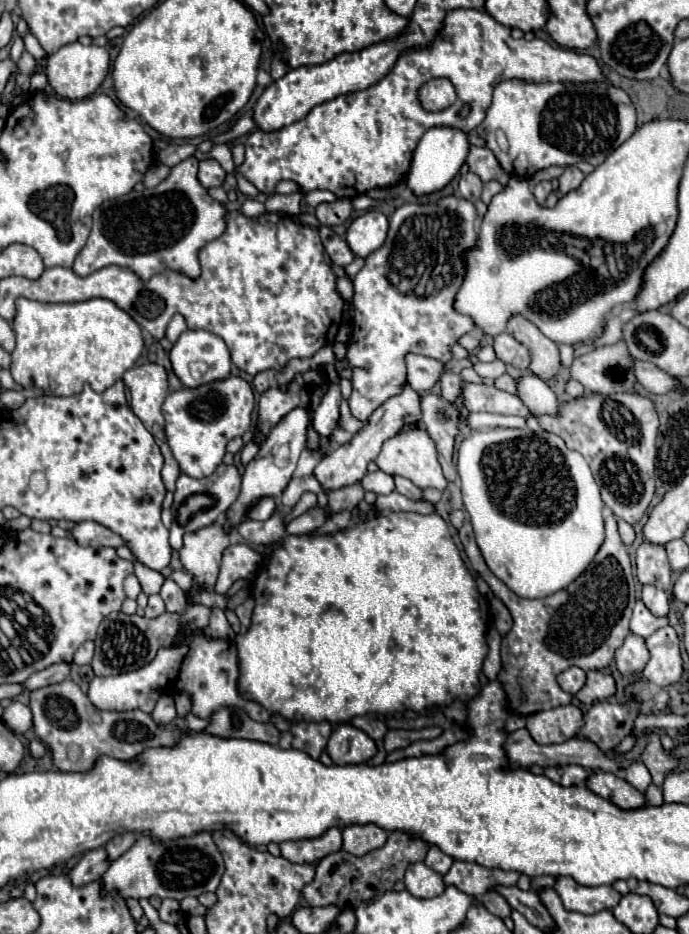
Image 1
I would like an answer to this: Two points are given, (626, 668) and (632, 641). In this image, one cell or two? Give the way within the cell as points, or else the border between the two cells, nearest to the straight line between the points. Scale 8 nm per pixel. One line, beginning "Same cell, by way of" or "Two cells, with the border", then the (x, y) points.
Same cell, by way of (637, 661)

